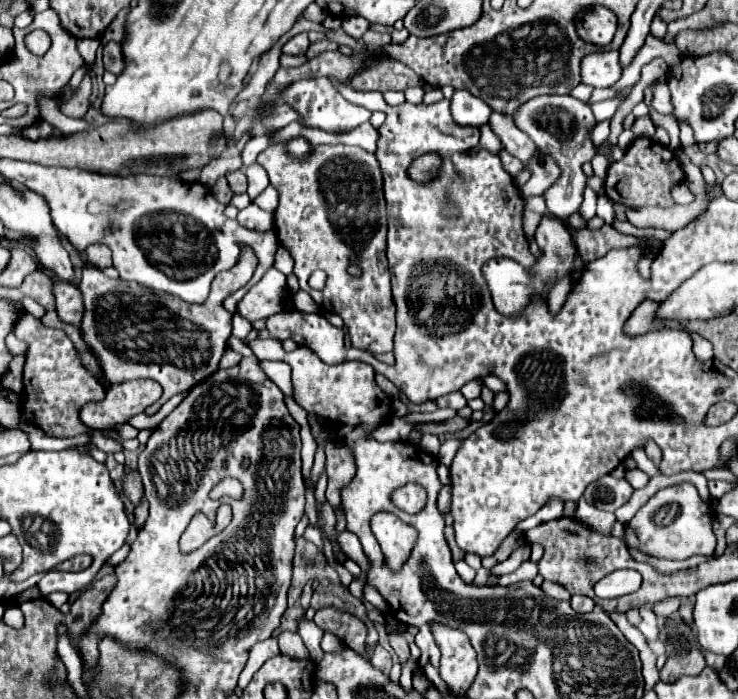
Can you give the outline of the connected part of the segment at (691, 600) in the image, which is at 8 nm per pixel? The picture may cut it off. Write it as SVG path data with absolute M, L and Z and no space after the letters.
M695 596L687 597L682 600L682 604L678 610L681 618L684 619L686 624L693 623L693 608L695 604Z

